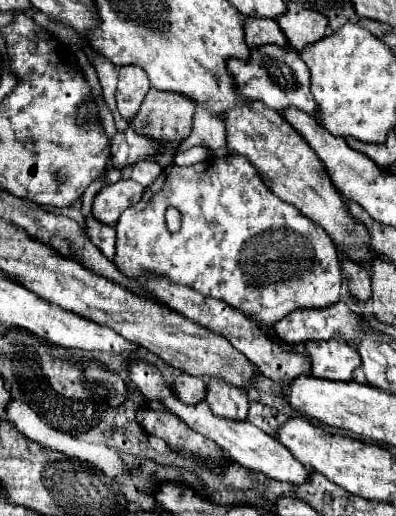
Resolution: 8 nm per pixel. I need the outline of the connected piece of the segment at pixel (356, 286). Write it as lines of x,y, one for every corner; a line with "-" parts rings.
342,256
342,272
348,280
348,290
354,300
370,300
370,274
364,266
358,266
350,262
346,256

